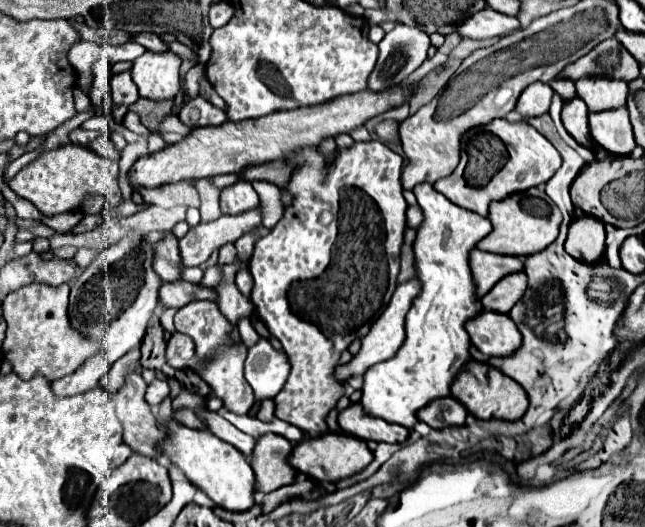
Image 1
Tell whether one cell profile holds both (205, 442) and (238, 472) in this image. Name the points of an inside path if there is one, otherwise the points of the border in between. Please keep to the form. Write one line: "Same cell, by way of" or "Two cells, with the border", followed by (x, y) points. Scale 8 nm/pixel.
Same cell, by way of (216, 455)

